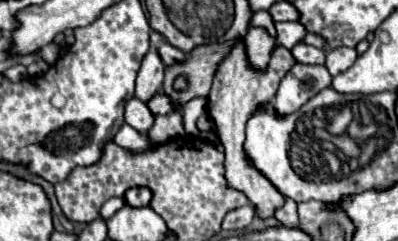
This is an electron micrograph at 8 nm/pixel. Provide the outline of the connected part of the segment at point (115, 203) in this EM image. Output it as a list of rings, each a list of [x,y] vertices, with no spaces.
[[[122,195],[122,197],[112,197],[112,199],[108,199],[108,201],[102,205],[100,215],[104,215],[104,219],[108,219],[108,217],[112,217],[122,205],[124,205],[124,195]]]

